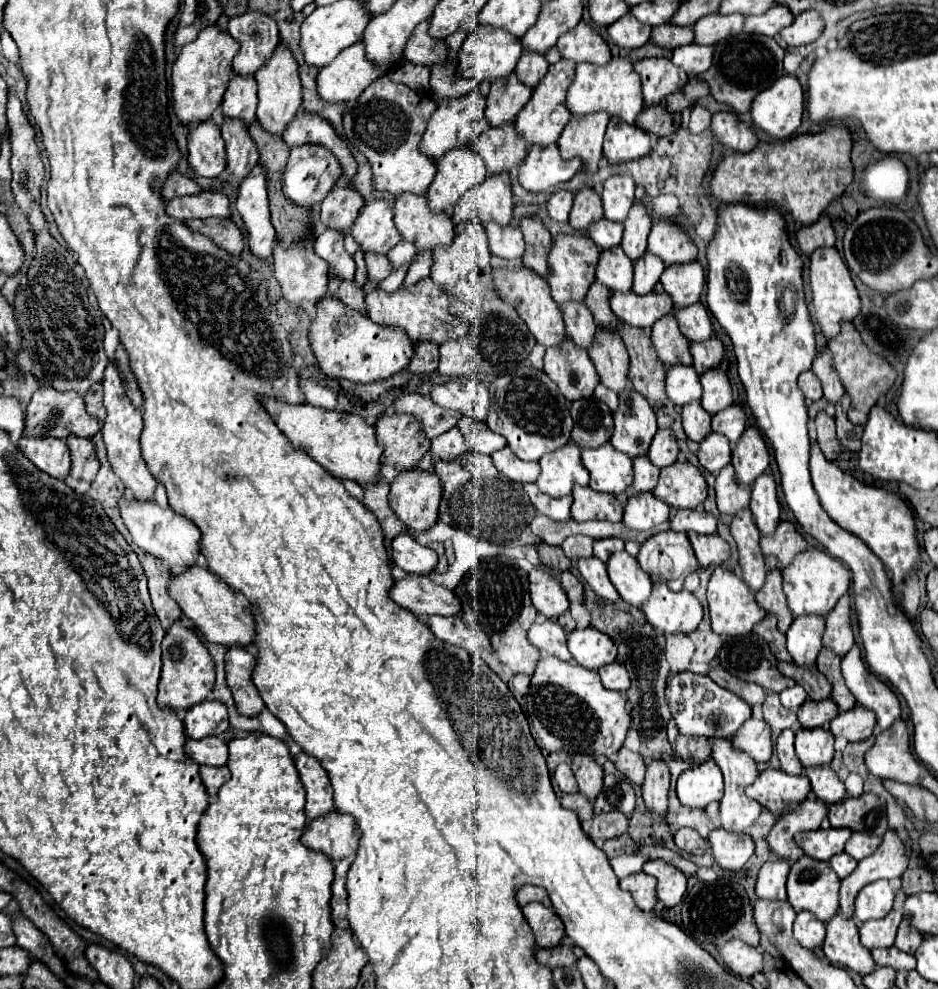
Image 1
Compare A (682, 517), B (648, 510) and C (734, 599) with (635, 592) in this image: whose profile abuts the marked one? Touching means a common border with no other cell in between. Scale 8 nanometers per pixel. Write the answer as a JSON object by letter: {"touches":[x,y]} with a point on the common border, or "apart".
{"A":"apart","B":"apart","C":"apart"}

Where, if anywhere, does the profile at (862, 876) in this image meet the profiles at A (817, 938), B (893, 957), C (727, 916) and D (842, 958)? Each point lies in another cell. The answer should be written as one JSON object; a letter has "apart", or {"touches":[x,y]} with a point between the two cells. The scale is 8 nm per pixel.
{"A":"apart","B":"apart","C":"apart","D":{"touches":[846,916]}}

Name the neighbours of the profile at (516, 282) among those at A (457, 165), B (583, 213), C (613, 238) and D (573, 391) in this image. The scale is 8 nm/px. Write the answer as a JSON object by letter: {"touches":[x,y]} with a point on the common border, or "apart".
{"A":"apart","B":"apart","C":"apart","D":{"touches":[557,345]}}

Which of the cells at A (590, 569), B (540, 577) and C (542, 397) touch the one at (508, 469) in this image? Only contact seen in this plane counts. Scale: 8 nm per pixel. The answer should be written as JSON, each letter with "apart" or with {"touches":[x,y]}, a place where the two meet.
{"A":"apart","B":"apart","C":{"touches":[519,457]}}

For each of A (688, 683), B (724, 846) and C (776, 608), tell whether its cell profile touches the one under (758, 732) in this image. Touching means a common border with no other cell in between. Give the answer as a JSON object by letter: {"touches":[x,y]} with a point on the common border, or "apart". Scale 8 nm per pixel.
{"A":{"touches":[740,727]},"B":"apart","C":"apart"}

